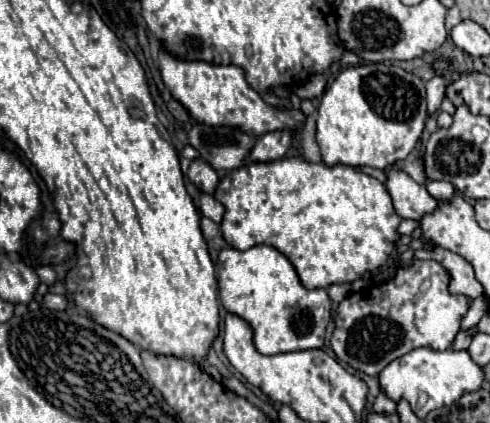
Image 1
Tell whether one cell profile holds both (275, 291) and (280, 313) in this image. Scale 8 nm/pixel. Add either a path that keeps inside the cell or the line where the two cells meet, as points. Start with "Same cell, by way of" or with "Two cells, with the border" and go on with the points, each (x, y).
Same cell, by way of (275, 302)

